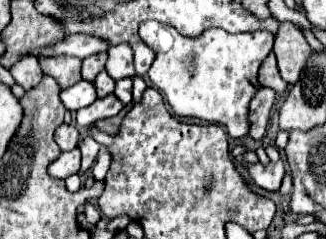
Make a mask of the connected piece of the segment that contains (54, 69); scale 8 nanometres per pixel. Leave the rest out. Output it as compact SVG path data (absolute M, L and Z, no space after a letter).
M59 56L59 58L41 58L41 70L47 76L53 76L61 88L69 88L81 80L79 66L81 60L73 56Z

